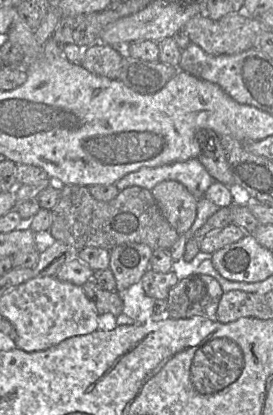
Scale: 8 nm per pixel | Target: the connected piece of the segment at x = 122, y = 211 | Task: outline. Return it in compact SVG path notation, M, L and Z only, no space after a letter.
M60 185L61 196L51 210L51 236L75 251L86 247L104 248L110 251L125 243L144 243L152 249L170 249L180 234L163 215L152 191L139 186L121 190L108 202L96 200L88 187Z

